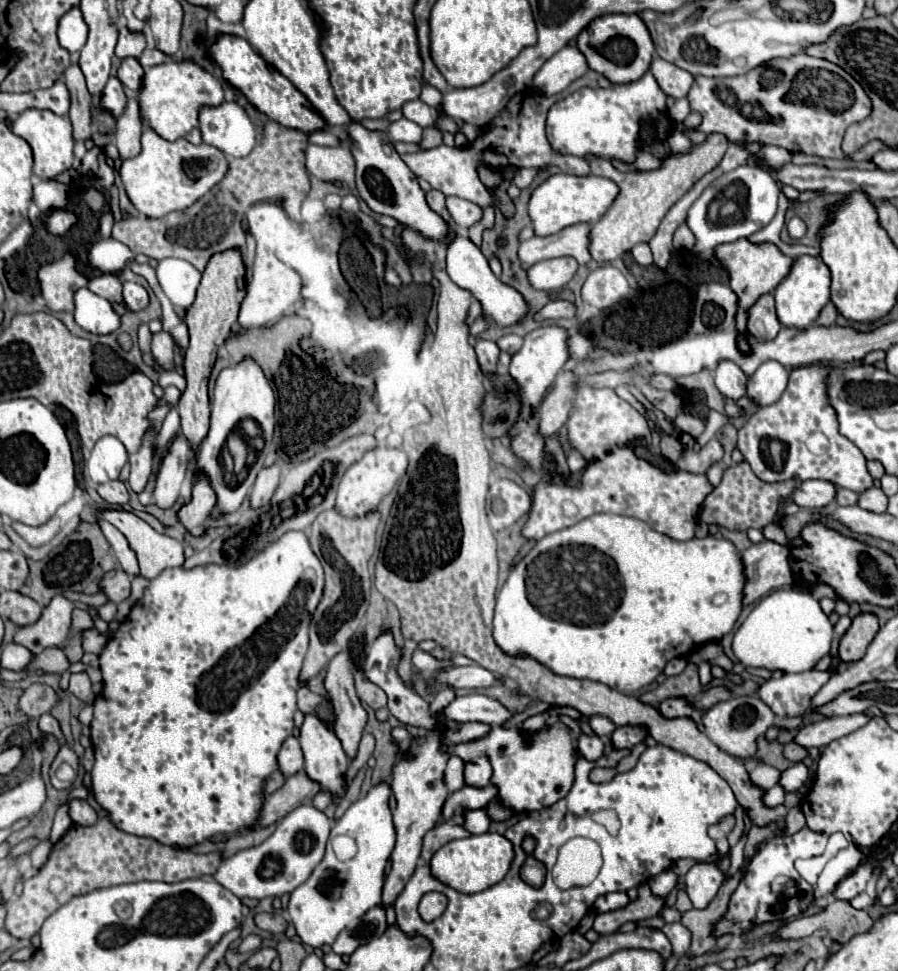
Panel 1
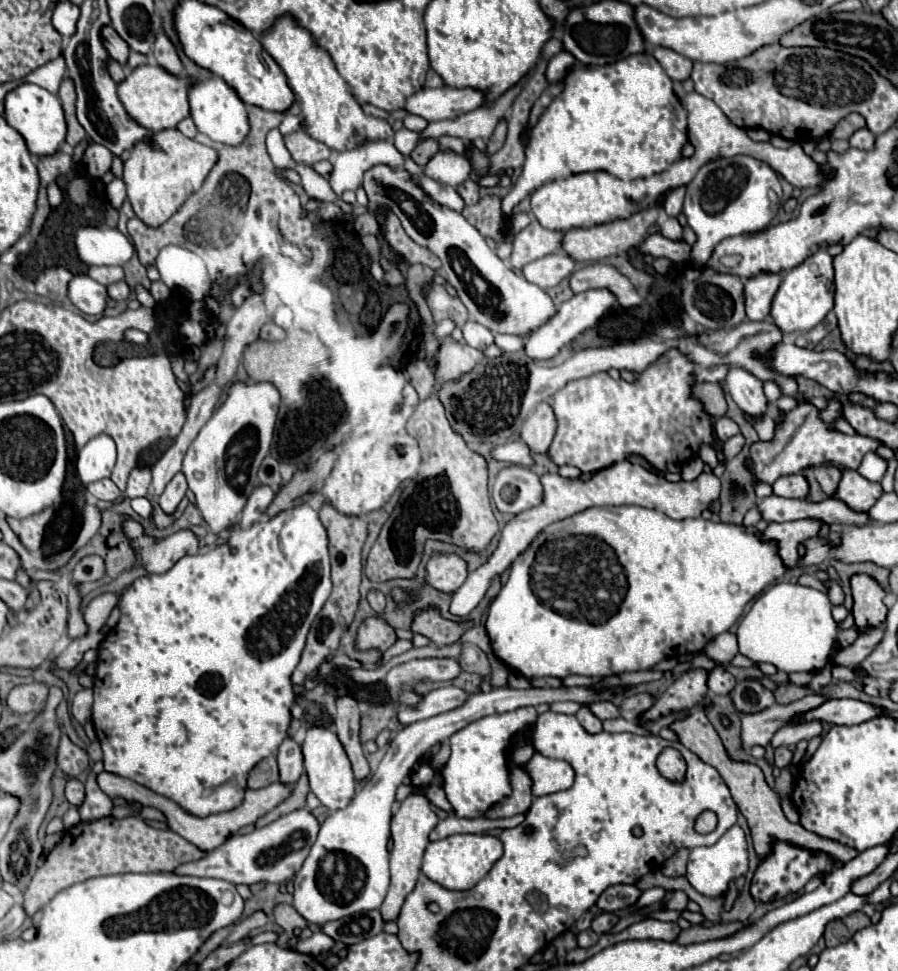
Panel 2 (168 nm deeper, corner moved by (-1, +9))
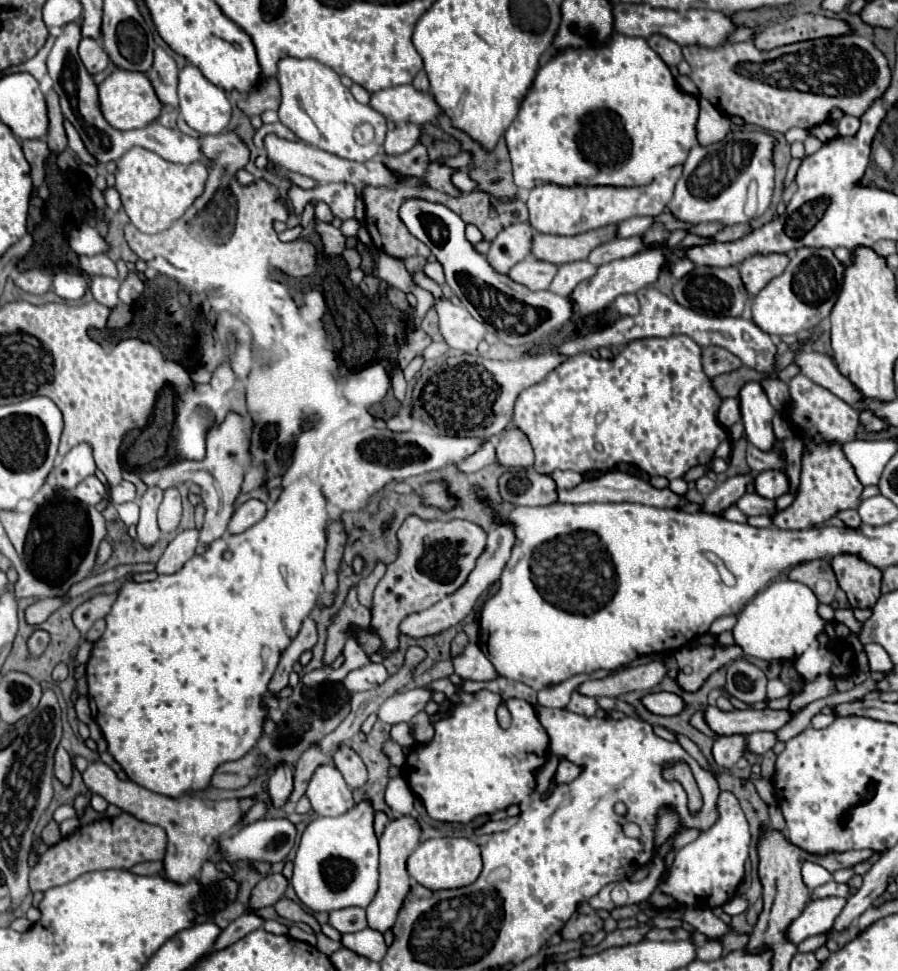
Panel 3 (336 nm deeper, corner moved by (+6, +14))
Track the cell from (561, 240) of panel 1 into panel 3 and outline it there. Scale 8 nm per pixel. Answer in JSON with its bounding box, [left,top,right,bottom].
[487,223,533,273]

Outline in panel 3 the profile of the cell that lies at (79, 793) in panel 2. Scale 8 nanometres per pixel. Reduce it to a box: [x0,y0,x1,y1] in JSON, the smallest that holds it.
[55,747,73,787]

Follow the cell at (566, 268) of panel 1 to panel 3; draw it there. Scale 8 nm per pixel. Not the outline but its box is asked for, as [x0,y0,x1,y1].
[509,257,557,291]

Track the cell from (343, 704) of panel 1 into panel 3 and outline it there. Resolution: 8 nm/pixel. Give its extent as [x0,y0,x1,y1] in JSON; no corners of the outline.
[333,743,367,789]

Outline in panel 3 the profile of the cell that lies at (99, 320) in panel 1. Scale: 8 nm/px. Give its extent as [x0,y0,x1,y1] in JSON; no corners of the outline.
[53,273,91,301]

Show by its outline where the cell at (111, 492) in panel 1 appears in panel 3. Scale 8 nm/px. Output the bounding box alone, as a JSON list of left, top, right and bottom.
[73,477,105,505]

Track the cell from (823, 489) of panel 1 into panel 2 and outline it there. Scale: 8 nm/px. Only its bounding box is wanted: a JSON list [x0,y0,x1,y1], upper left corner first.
[772,474,808,498]

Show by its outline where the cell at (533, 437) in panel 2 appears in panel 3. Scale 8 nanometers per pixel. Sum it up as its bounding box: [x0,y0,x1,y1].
[497,427,533,467]

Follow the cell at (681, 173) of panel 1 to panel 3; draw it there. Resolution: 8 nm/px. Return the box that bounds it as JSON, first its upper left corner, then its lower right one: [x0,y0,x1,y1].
[531,225,617,265]

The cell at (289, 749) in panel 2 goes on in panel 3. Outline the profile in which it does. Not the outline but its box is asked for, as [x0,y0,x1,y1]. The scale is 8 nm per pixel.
[269,763,293,807]

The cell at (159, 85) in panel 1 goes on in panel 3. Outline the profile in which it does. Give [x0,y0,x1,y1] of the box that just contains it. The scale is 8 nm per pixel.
[99,69,163,131]

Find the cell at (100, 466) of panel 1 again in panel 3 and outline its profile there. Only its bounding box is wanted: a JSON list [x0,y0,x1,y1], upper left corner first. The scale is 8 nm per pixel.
[51,443,97,489]

